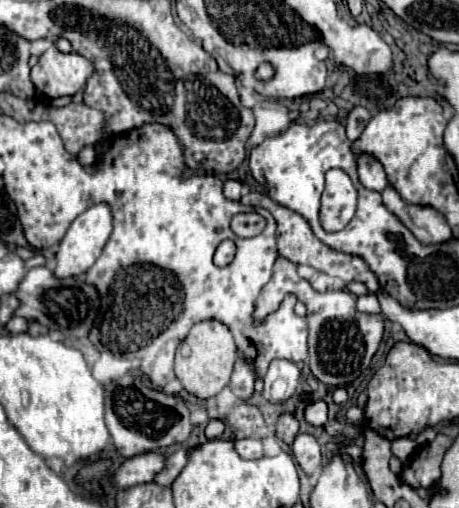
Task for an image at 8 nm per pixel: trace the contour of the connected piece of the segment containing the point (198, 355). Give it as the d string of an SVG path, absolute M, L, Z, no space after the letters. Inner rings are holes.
M202 321L190 329L188 337L178 347L174 373L190 395L198 399L208 399L208 397L216 397L230 383L230 375L236 359L238 355L230 329L220 321Z

